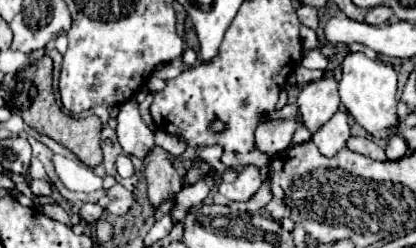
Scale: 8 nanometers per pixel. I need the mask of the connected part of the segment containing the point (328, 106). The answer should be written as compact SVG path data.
M324 75L322 79L304 85L296 105L298 105L300 113L302 113L304 125L314 133L340 107L338 81L334 77L330 77L330 75Z

